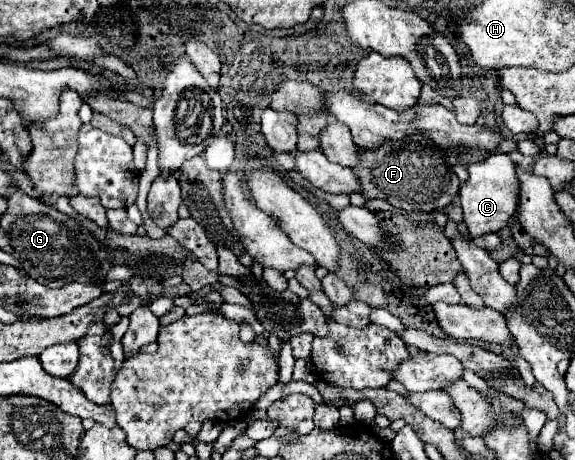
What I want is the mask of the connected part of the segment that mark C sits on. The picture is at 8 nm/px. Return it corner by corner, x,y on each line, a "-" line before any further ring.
490,155
484,163
476,163
468,167
470,179
460,187
460,199
464,209
464,223
468,225
468,231
472,237
480,237
486,233
496,233
510,217
516,213
516,189
520,189
516,181
516,163
504,155

